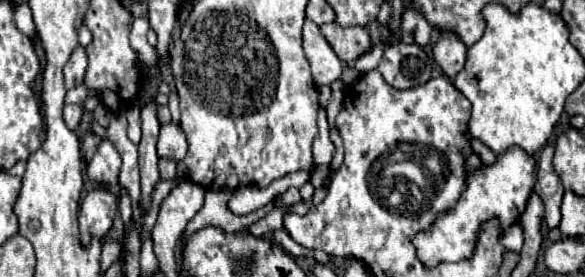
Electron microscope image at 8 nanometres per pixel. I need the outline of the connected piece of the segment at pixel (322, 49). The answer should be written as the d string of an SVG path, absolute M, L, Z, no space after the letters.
M306 19L304 23L304 53L316 85L330 85L340 79L344 63L324 39L320 25L312 23L312 19Z

